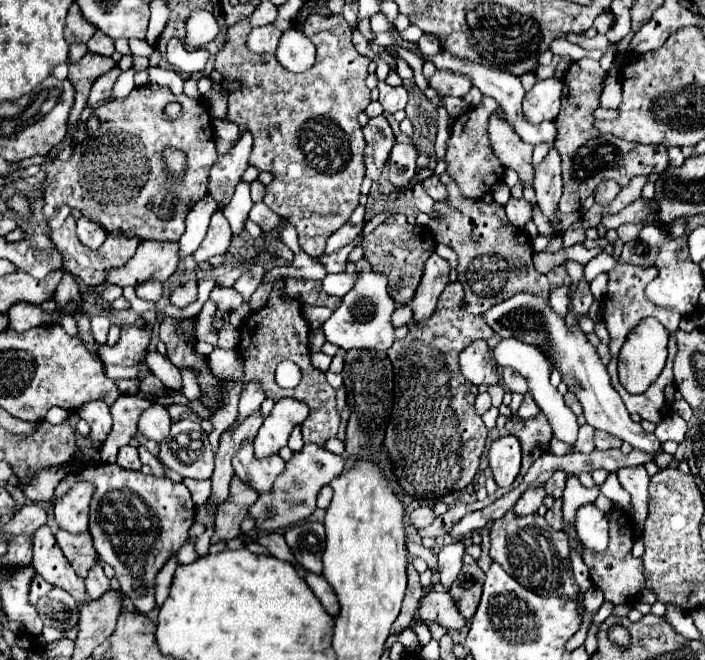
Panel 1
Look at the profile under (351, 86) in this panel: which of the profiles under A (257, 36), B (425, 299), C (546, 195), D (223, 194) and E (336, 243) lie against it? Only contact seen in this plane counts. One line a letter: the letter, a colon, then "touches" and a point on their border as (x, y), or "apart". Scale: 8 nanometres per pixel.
A: touches (253, 50)
B: apart
C: apart
D: touches (252, 145)
E: touches (332, 233)

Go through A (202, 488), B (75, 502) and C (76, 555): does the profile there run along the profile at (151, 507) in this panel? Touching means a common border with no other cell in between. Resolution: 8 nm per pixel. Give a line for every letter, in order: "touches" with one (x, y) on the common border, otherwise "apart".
A: touches (190, 492)
B: touches (90, 499)
C: touches (93, 545)

